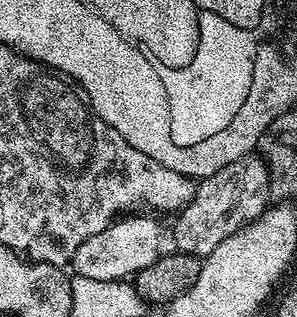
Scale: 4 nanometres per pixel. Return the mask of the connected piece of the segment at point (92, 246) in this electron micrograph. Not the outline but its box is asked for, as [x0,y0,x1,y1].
[70,215,162,281]

